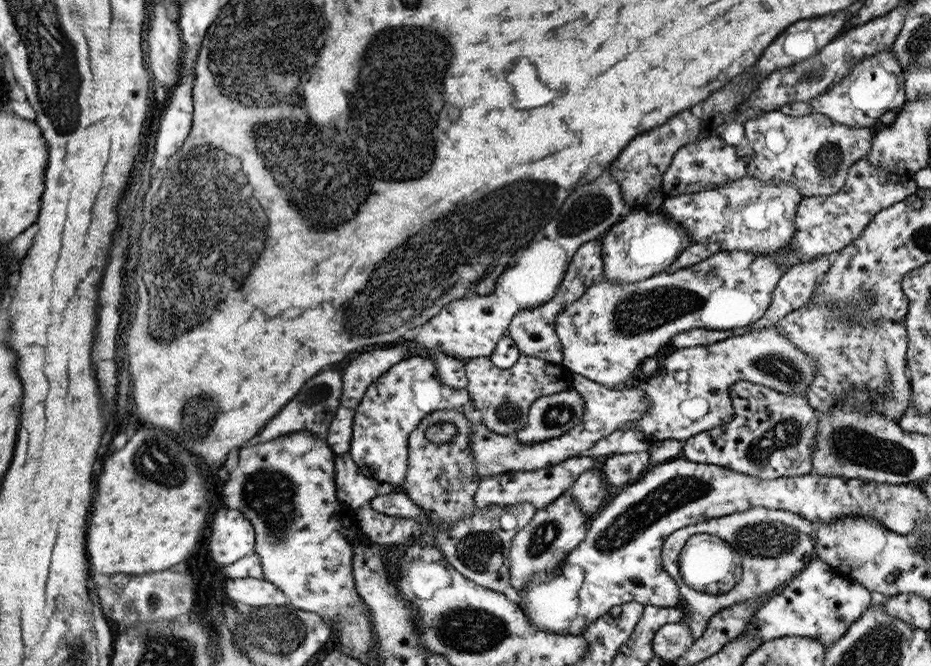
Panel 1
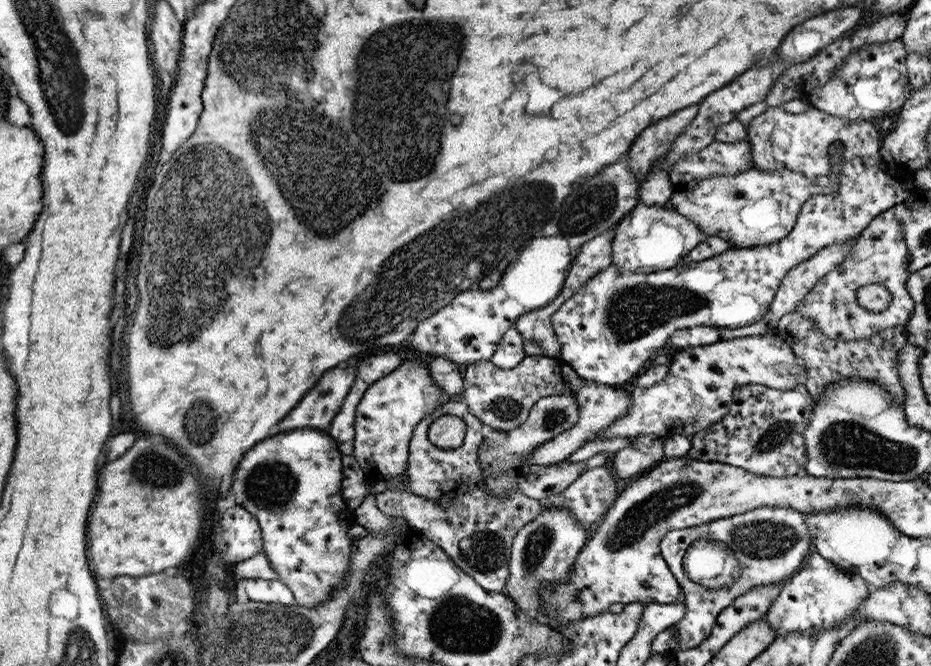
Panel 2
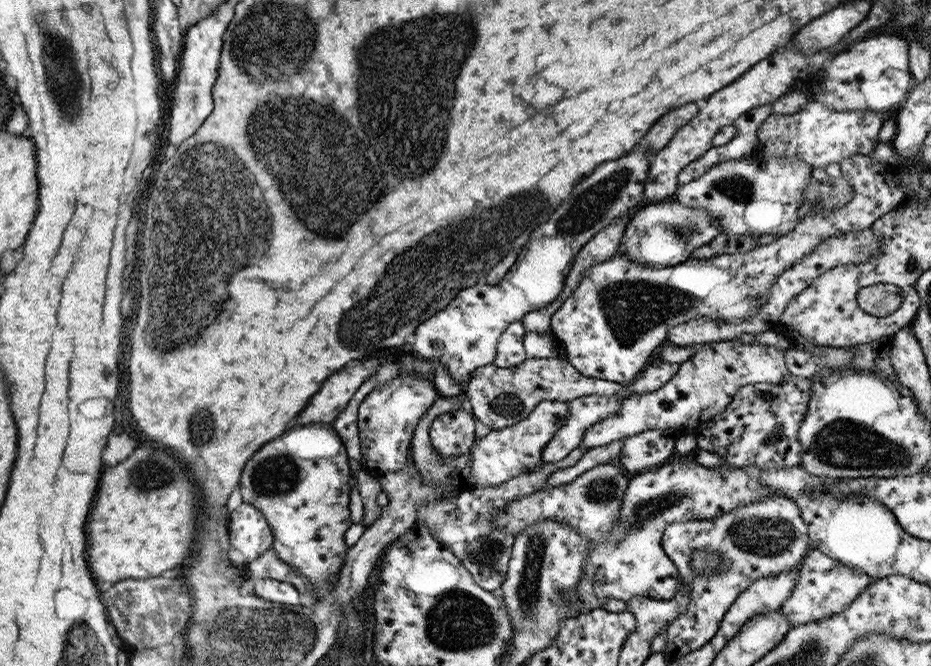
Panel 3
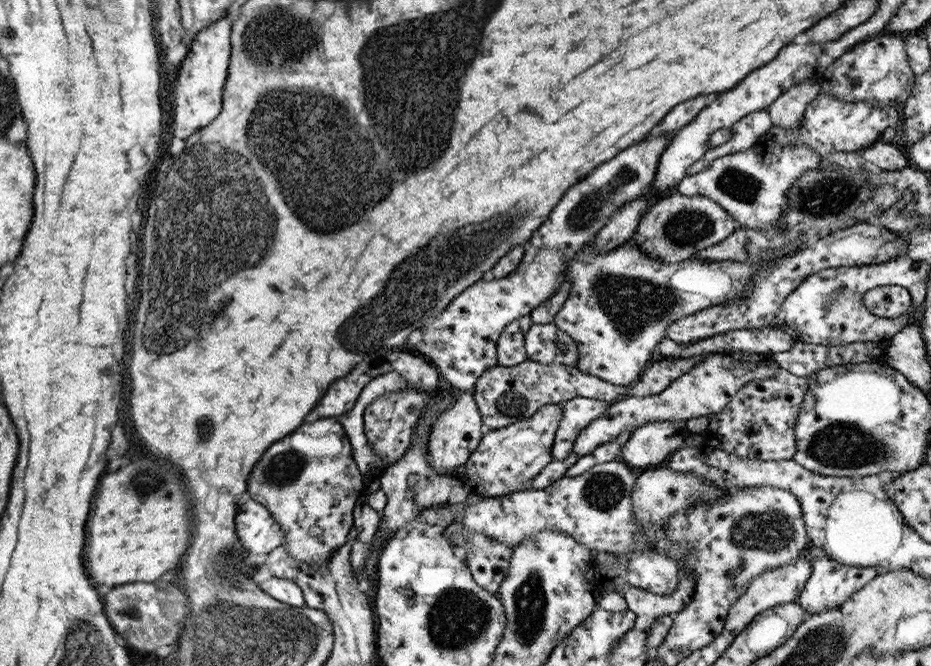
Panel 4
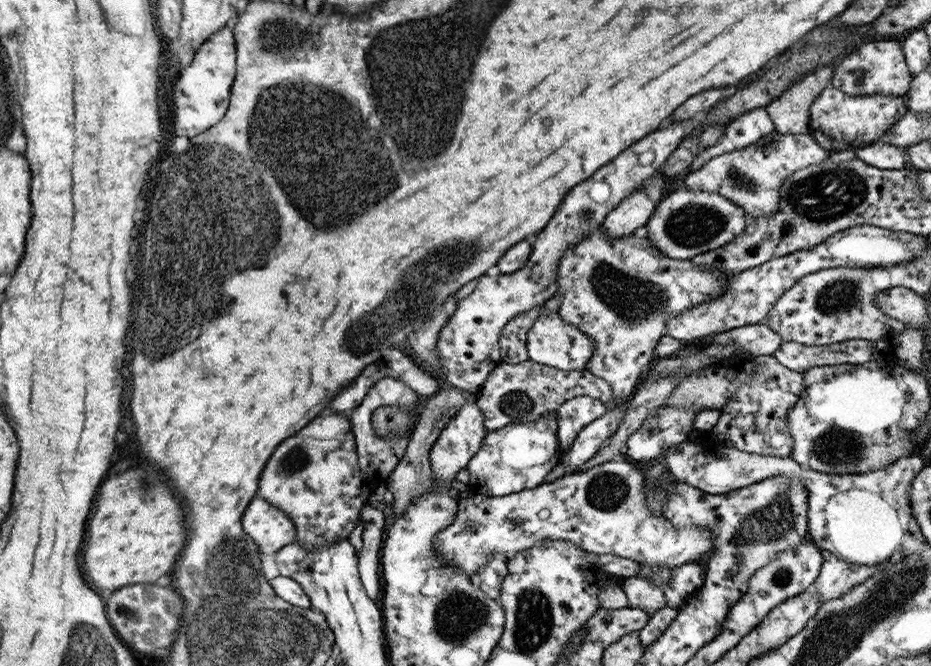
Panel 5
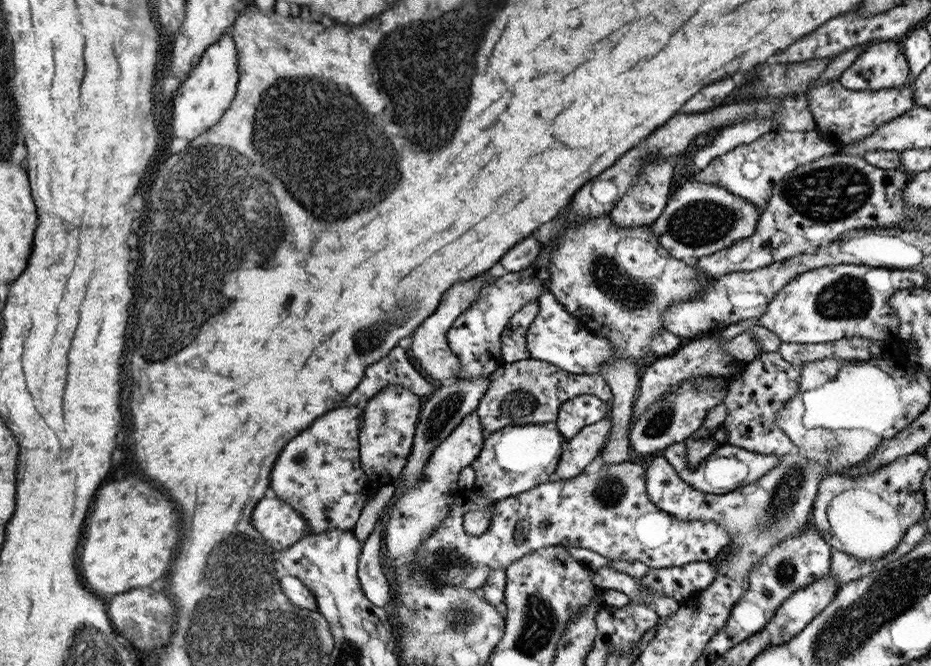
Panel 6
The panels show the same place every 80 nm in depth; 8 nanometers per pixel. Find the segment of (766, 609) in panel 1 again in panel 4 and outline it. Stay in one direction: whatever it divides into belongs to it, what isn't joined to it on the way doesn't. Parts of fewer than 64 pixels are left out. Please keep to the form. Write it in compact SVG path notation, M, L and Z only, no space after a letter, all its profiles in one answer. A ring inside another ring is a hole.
M811 546L808 555L813 556L813 576L810 576L804 590L794 601L800 602L801 607L809 615L818 614L835 606L840 606L852 596L852 593L858 592L863 586L866 586L868 581L879 574L879 570L874 568L864 569L840 564L840 562L836 562L836 560L828 557L826 552L818 547Z

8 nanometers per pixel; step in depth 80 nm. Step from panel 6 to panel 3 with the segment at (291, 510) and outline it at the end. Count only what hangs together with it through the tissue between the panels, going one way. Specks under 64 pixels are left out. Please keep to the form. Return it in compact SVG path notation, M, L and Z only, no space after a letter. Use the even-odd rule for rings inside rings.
M238 501L228 520L230 549L240 552L247 562L254 561L271 549L273 532L266 516L258 508Z

